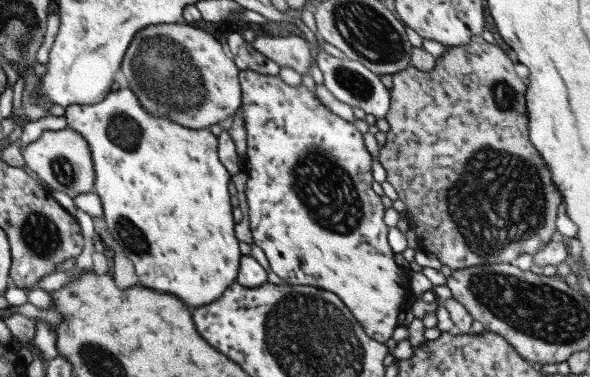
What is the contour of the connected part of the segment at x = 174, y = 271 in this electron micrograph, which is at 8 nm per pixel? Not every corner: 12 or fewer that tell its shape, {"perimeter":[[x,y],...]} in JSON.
{"perimeter":[[133,92],[65,108],[139,284],[237,280],[219,138]]}

